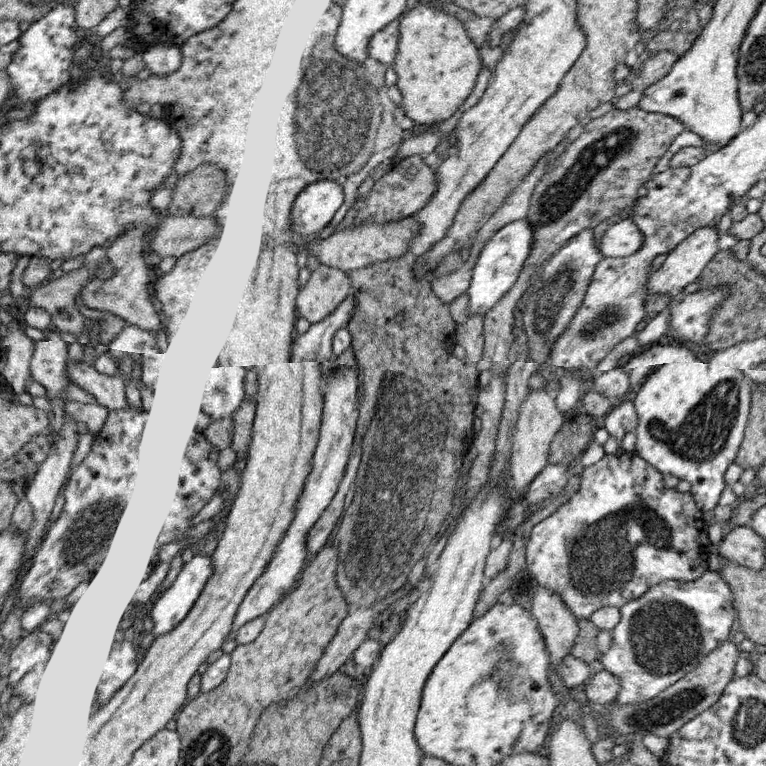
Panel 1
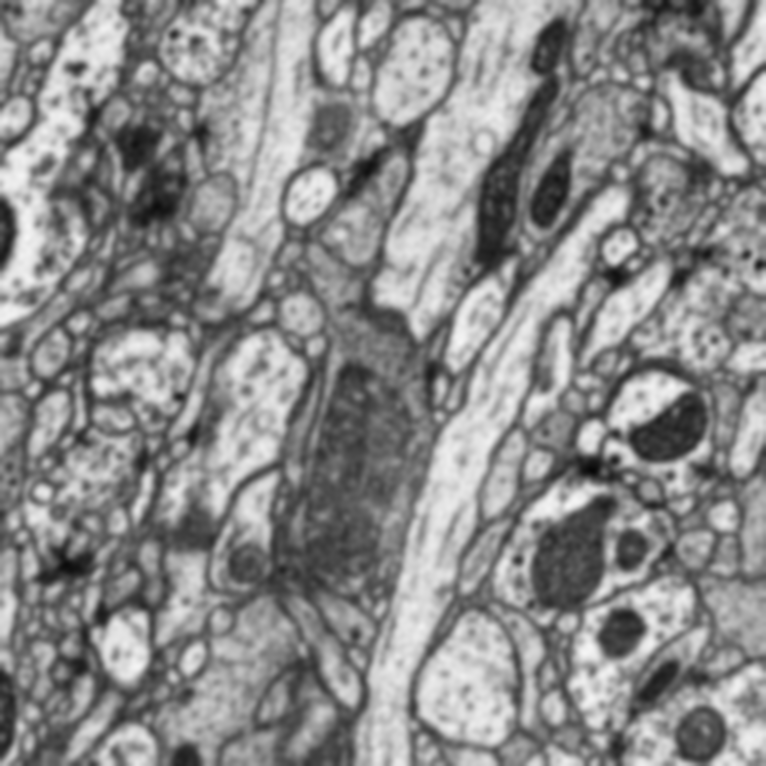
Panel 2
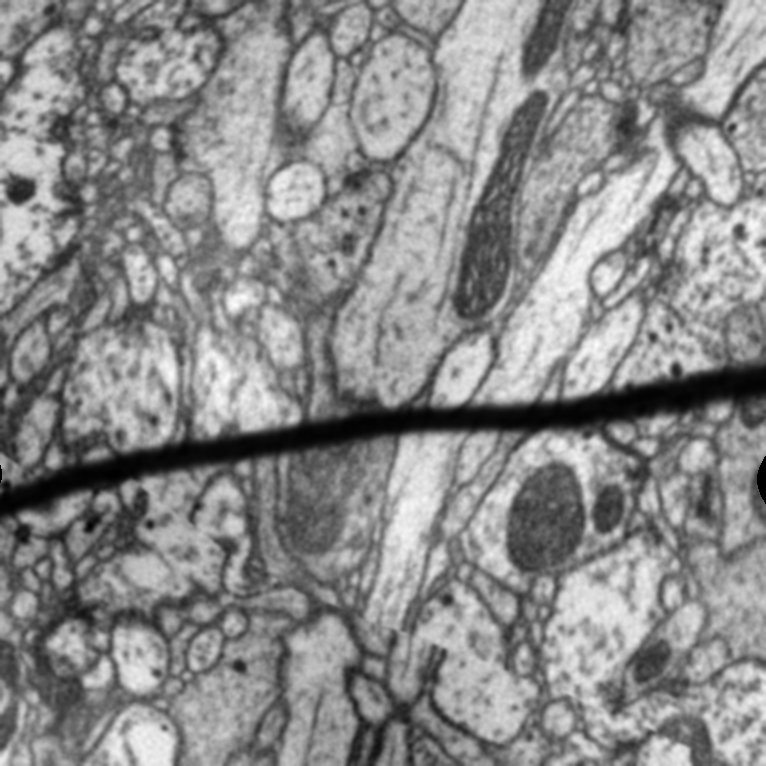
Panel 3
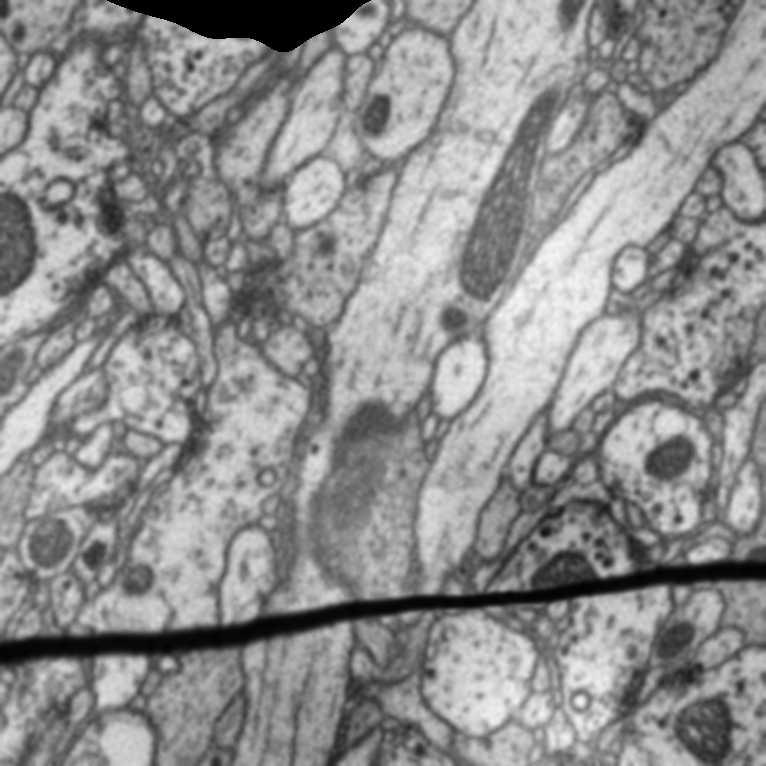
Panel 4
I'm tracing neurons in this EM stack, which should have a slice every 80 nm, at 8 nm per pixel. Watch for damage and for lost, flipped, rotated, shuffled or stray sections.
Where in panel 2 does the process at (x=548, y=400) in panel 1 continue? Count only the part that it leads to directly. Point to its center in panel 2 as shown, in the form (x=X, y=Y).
(x=503, y=488)

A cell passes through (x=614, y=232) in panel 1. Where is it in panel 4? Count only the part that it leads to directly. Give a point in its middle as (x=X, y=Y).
(x=631, y=267)

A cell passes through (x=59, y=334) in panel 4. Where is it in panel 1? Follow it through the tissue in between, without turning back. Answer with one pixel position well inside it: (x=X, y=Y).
(x=50, y=369)

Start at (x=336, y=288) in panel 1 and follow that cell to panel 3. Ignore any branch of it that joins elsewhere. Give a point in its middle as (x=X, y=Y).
(x=286, y=341)

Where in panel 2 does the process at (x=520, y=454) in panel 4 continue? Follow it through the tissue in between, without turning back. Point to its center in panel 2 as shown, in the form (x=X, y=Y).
(x=556, y=366)

